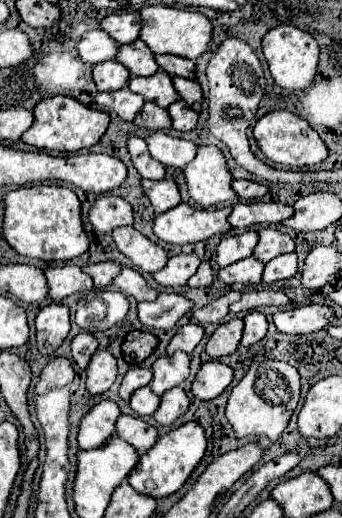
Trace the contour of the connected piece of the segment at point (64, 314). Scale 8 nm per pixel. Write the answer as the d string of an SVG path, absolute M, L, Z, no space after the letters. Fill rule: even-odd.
M49 304L45 306L37 318L35 318L35 326L37 326L37 346L39 352L49 356L53 354L61 342L67 338L71 324L69 324L69 308L63 304Z

